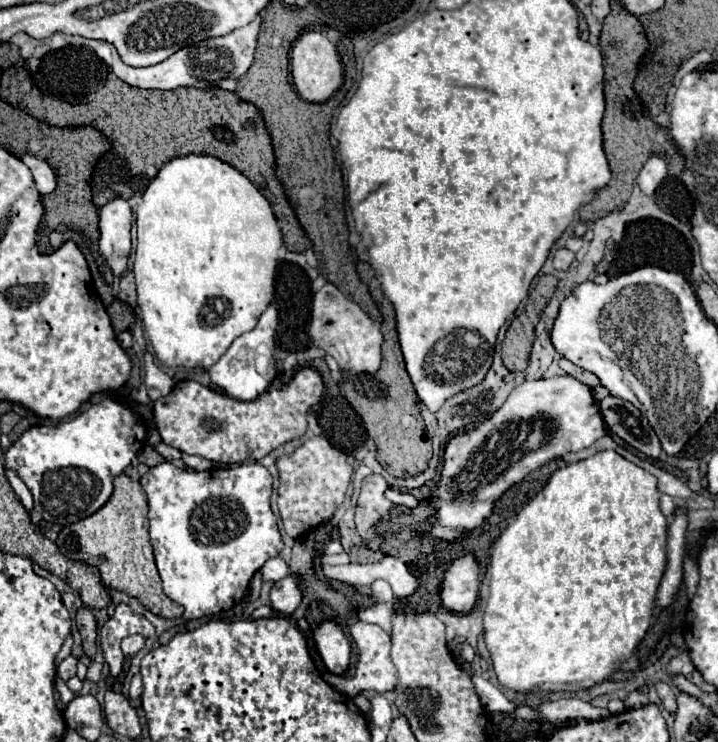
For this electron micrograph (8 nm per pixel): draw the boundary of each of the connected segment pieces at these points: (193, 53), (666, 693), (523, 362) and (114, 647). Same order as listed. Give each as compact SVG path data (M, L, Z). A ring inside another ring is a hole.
M261 18L253 20L251 24L233 30L227 36L221 38L213 38L213 40L205 40L197 46L189 46L189 48L181 48L179 52L175 52L173 56L169 56L167 60L163 60L157 66L147 66L147 68L133 68L121 62L117 50L113 44L103 40L87 40L82 36L66 35L56 32L50 38L51 46L87 46L91 48L111 70L117 78L121 78L123 82L127 82L129 86L135 88L157 88L157 90L175 90L179 86L193 86L193 88L201 88L207 90L209 86L217 86L223 90L235 90L237 80L251 68L253 64L253 54L255 54L255 46L257 46L257 36L261 32Z
M657 682L655 688L657 688L657 692L659 692L659 698L661 698L665 710L667 710L669 714L675 714L675 710L677 710L677 698L675 698L675 694L673 694L675 690L673 690L669 684L665 684L665 682Z
M519 314L513 324L509 326L503 346L501 346L501 358L507 370L521 372L527 368L527 360L531 354L531 346L535 340L535 328L529 322L525 314Z
M121 604L115 608L113 618L99 630L99 640L103 648L105 662L111 668L111 676L119 676L123 668L123 652L121 652L121 640L131 634L141 636L155 636L155 628L151 622L143 616L137 616L131 612L129 606Z

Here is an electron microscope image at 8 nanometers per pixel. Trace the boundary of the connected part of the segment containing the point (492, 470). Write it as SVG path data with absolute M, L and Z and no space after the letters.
M569 374L523 382L489 420L449 440L441 482L431 496L435 516L427 534L455 540L461 532L473 530L491 514L495 500L529 472L565 452L579 452L605 434L603 414L587 384Z

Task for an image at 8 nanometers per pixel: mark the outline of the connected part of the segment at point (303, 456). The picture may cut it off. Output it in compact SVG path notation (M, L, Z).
M315 436L303 442L291 456L277 460L279 468L279 512L283 518L285 532L299 540L317 526L329 522L335 510L345 500L345 490L349 486L353 466L347 462L347 454L335 448L327 438Z

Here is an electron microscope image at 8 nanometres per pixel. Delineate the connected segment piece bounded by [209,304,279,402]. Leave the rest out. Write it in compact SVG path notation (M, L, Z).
M271 304L263 312L263 316L259 318L255 330L239 336L231 344L231 348L221 356L221 360L209 368L211 382L235 400L249 402L249 400L259 398L278 375L273 356L273 351L276 348L275 330L277 330L277 324L279 324L279 314L277 314L275 304Z

